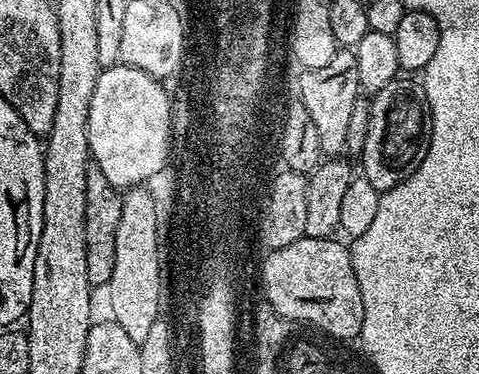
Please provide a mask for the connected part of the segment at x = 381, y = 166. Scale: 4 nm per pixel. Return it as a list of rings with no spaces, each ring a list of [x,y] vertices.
[[[398,76],[396,81],[387,83],[387,87],[383,87],[371,97],[373,103],[371,123],[367,123],[367,143],[361,152],[359,164],[365,168],[362,169],[363,176],[369,180],[371,187],[375,187],[378,191],[384,191],[403,183],[403,179],[407,179],[407,175],[411,175],[415,171],[415,167],[419,167],[419,163],[423,163],[423,155],[427,155],[429,150],[431,111],[427,103],[425,86],[420,80],[412,81],[409,77],[412,76]]]

